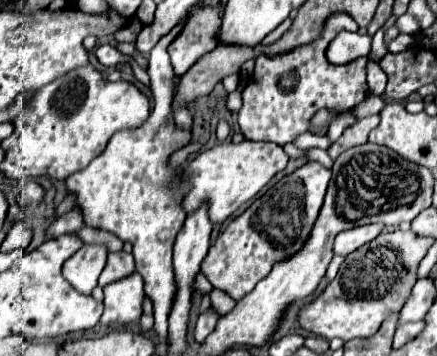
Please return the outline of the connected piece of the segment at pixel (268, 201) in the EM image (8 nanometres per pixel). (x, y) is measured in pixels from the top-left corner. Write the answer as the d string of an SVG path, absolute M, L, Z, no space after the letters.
M306 162L292 174L284 176L264 196L254 200L210 246L204 258L202 274L214 288L226 290L234 300L244 298L272 268L272 262L294 254L308 238L312 222L320 212L332 170L320 162Z

